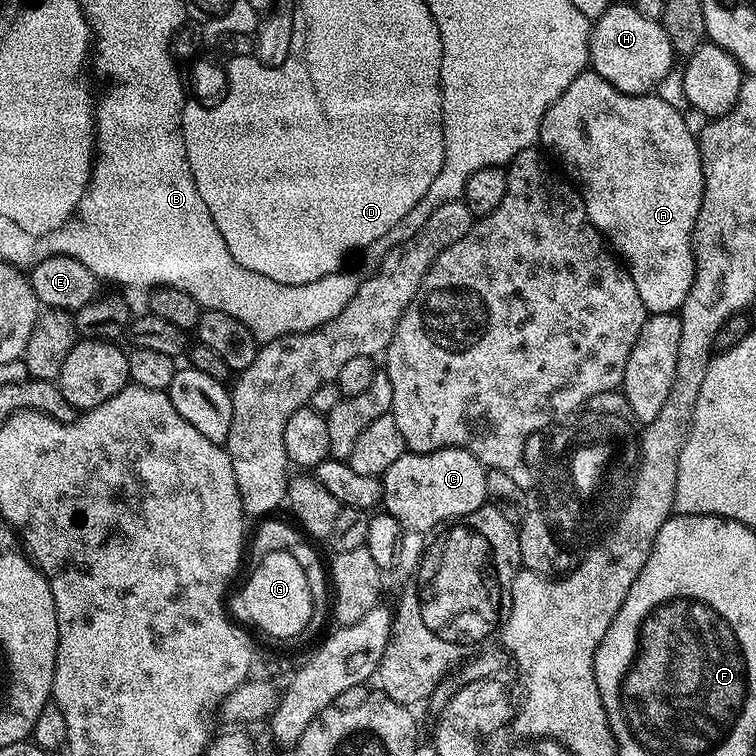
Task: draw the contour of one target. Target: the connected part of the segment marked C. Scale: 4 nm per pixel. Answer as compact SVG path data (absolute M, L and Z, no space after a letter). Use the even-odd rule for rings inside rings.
M443 448L437 452L405 451L404 456L398 458L398 462L394 462L394 466L390 466L390 470L386 470L382 477L383 511L398 518L405 533L428 532L436 527L439 529L474 510L485 507L487 499L486 469L478 457L464 448Z

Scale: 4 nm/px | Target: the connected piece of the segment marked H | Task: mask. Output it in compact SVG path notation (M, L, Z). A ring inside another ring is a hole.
M613 2L591 25L588 37L588 62L591 71L606 78L606 82L610 82L610 86L614 86L626 94L643 96L655 90L662 82L662 78L666 78L666 74L673 71L672 59L674 59L672 43L663 24L658 20L642 18L642 14L638 14L638 10L631 3Z

